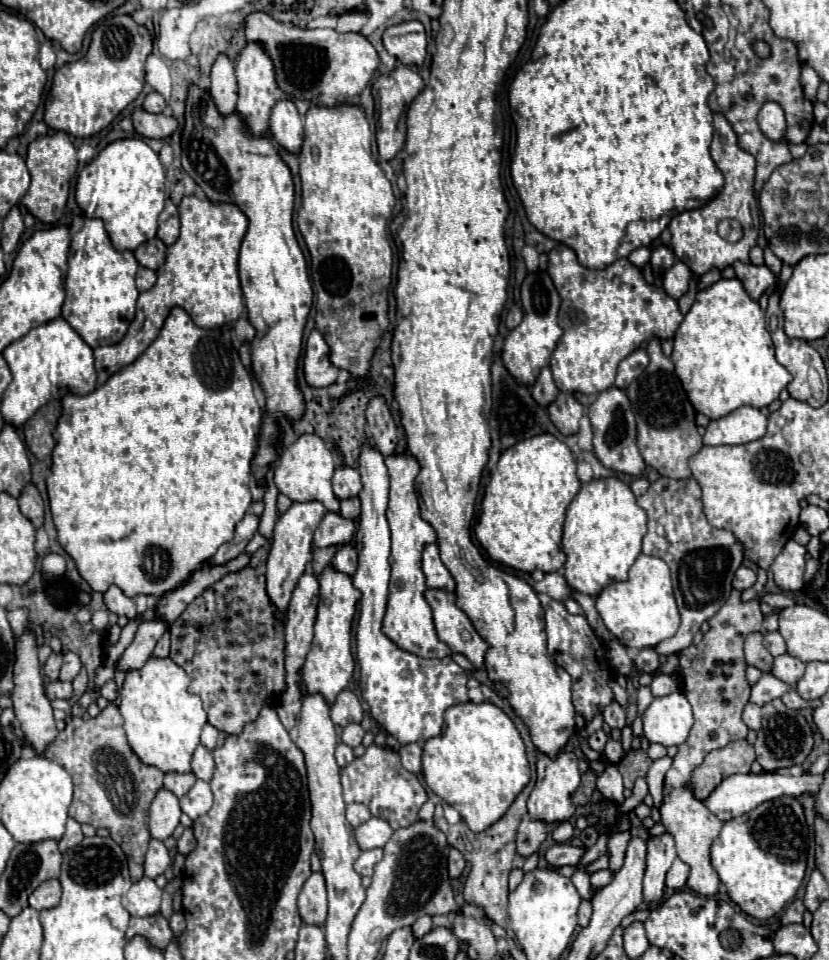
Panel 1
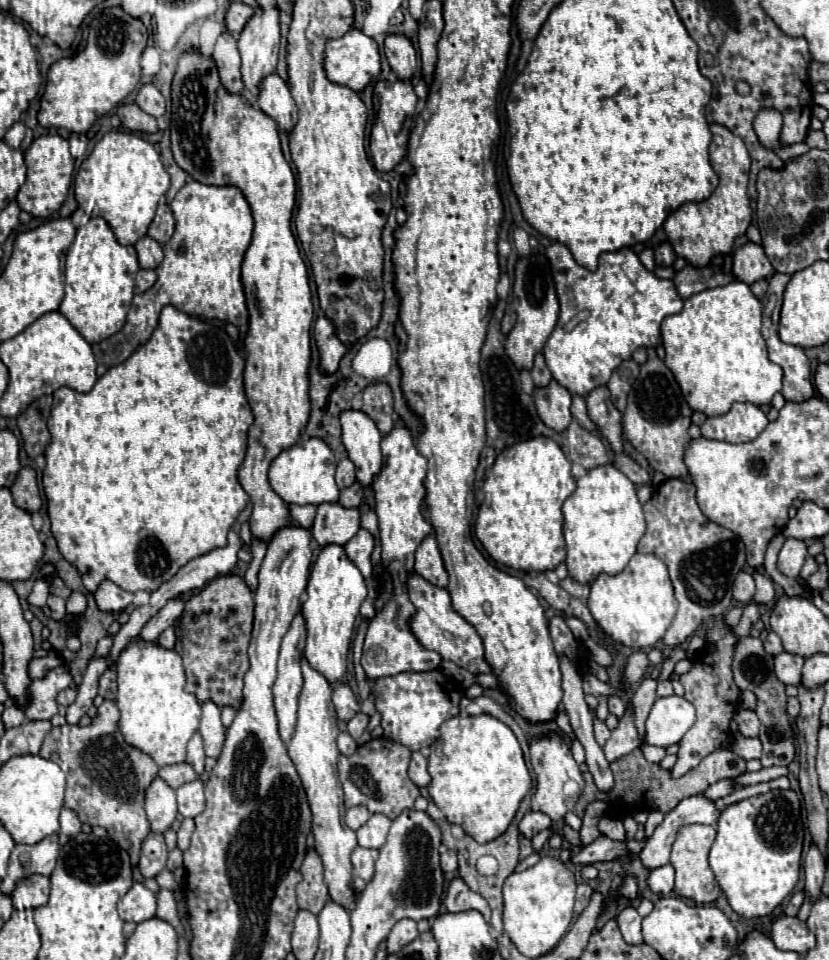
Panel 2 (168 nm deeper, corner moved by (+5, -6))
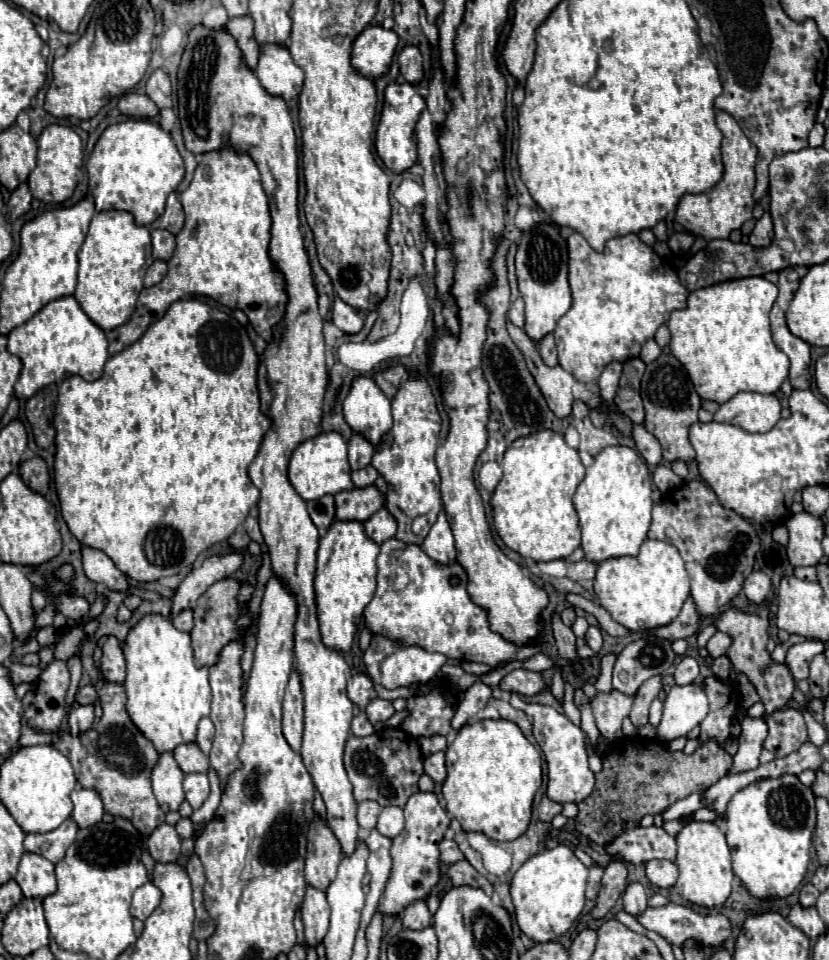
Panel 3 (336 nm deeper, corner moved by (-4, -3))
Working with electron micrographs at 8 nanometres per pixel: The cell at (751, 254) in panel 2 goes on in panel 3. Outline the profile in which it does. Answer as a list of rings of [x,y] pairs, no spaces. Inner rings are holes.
[[[764,213],[762,219],[756,223],[754,231],[750,233],[750,245],[752,247],[768,247],[774,239],[774,231],[772,231],[772,219],[770,213]]]

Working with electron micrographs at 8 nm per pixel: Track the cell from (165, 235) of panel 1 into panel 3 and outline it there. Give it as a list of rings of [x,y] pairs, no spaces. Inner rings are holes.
[[[172,193],[166,203],[166,211],[152,223],[152,229],[168,229],[170,233],[178,233],[184,225],[184,211],[178,201],[178,195]]]

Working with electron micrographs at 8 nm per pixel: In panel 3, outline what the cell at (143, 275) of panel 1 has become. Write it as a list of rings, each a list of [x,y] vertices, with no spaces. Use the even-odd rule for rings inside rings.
[[[154,261],[150,265],[150,269],[146,271],[146,277],[144,277],[144,287],[152,287],[156,283],[160,283],[166,275],[166,263],[164,261]]]

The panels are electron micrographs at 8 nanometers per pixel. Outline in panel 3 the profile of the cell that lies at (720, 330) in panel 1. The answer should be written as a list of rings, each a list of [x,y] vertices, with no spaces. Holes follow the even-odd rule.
[[[744,277],[724,281],[712,287],[696,289],[688,295],[688,307],[682,311],[672,311],[668,329],[672,335],[670,351],[688,371],[690,381],[694,383],[696,393],[702,399],[710,399],[716,403],[726,403],[740,391],[754,393],[776,393],[784,379],[788,377],[790,361],[788,357],[774,345],[770,335],[770,319],[768,313],[776,301],[778,287],[762,277]]]

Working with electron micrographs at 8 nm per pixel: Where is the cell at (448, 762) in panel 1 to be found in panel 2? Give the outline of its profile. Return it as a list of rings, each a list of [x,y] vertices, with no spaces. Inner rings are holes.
[[[459,714],[459,716],[449,718],[449,720],[441,726],[441,736],[439,736],[437,742],[431,746],[431,754],[429,754],[429,774],[431,774],[431,778],[433,778],[431,784],[429,784],[429,794],[431,794],[433,802],[437,804],[437,808],[445,814],[445,818],[447,818],[451,824],[463,826],[463,830],[465,830],[471,838],[475,838],[479,844],[487,844],[487,842],[495,840],[497,836],[501,836],[501,834],[507,830],[507,826],[511,824],[511,820],[513,820],[513,816],[515,816],[515,812],[517,812],[517,808],[519,808],[519,804],[521,804],[521,800],[523,800],[525,794],[531,790],[531,774],[529,774],[529,770],[527,770],[527,766],[525,766],[523,752],[521,752],[521,746],[519,746],[519,742],[517,742],[515,734],[511,732],[509,726],[505,726],[501,720],[497,720],[497,718],[489,716],[489,714],[481,714],[481,716],[461,716],[461,714]]]

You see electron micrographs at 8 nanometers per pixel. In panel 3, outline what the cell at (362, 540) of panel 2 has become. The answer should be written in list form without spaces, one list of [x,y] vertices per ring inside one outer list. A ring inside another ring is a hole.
[[[380,509],[368,521],[364,521],[364,533],[366,533],[366,537],[370,541],[374,541],[374,543],[380,545],[386,539],[394,537],[394,533],[396,533],[396,521],[394,521],[394,517],[386,509]]]

